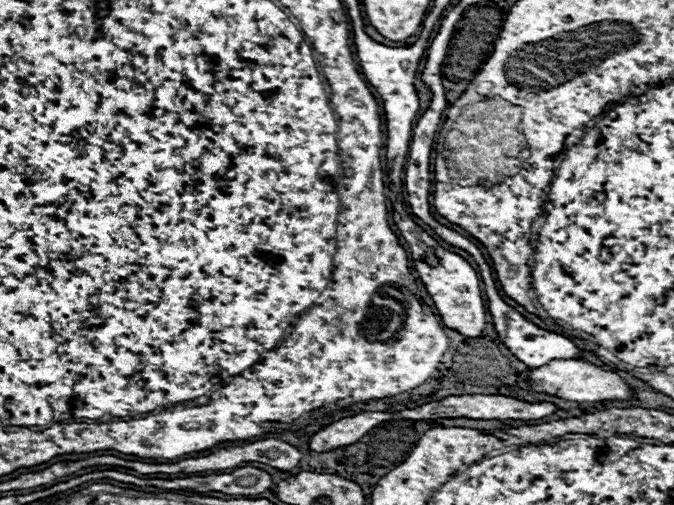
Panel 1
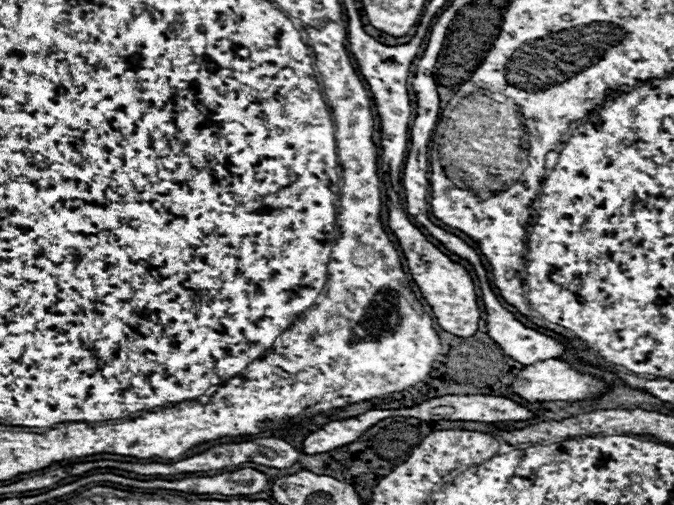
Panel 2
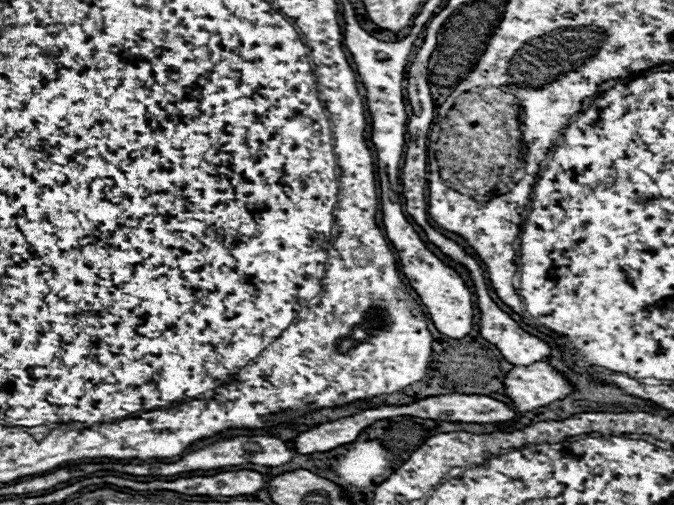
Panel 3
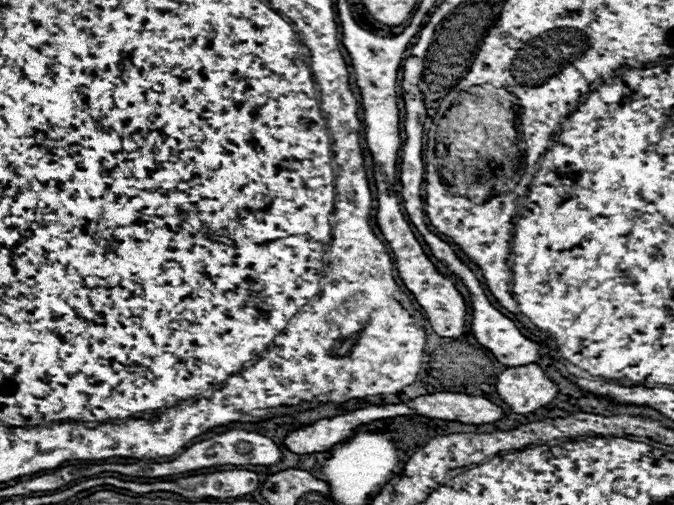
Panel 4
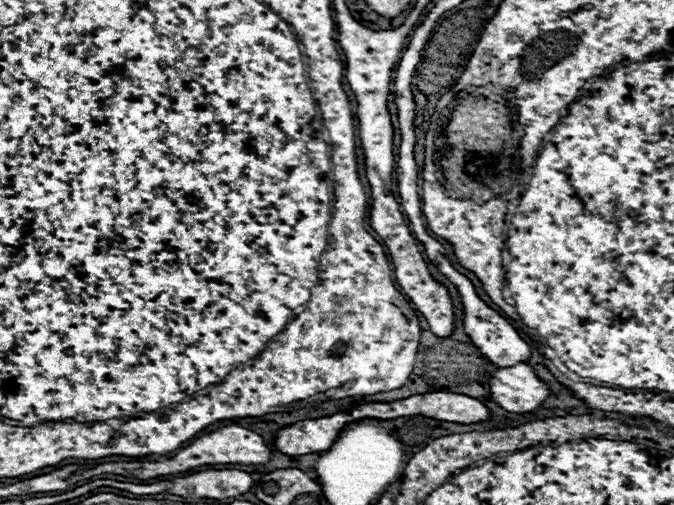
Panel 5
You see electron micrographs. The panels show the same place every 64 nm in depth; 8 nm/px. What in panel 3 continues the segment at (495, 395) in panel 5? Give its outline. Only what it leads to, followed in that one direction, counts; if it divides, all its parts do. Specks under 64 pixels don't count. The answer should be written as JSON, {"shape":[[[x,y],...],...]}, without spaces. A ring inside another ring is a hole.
{"shape":[[[540,360],[530,366],[516,366],[504,380],[504,392],[514,400],[518,412],[530,412],[574,392],[570,380],[550,362]]]}

